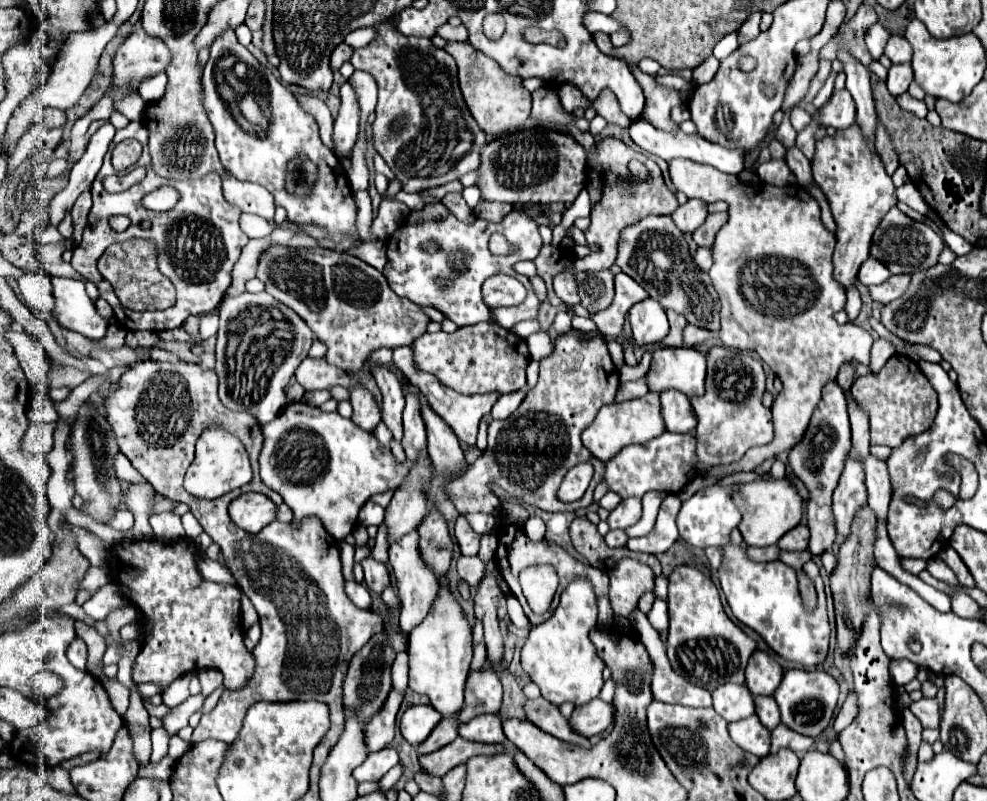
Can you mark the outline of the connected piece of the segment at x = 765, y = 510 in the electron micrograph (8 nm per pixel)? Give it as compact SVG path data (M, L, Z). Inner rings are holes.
M756 479L750 483L738 483L734 487L732 499L742 513L742 521L738 525L744 543L754 547L774 545L784 533L794 529L802 521L802 497L794 483L784 479Z

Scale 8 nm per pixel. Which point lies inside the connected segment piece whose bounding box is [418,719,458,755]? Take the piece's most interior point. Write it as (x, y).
(445, 731)

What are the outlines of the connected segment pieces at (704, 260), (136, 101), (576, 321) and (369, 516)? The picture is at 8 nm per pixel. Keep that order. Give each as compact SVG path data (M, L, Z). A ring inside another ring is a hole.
M698 247L696 255L694 255L694 263L698 265L700 271L708 271L710 265L712 265L712 255L710 255L710 249L704 249L704 247Z
M132 93L130 97L126 97L122 103L114 105L122 115L126 115L130 121L140 121L142 113L144 113L144 101L140 95Z
M574 316L572 319L572 328L580 330L584 333L596 333L599 334L596 324L588 318Z
M368 501L362 511L360 511L360 525L368 527L368 525L380 525L384 521L384 509L372 501Z

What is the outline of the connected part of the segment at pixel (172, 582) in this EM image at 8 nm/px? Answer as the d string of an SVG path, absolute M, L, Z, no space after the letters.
M140 539L140 541L124 541L116 543L112 549L112 573L116 583L124 583L130 587L130 603L138 607L144 615L146 625L150 627L150 635L144 639L144 645L136 657L132 667L132 679L136 685L140 683L160 683L168 687L174 679L202 669L218 669L224 675L226 689L242 689L252 679L256 661L254 655L244 645L244 627L240 619L240 597L242 591L230 585L220 585L206 581L200 577L198 559L200 549L192 539L178 539L174 543L158 543L156 539Z

